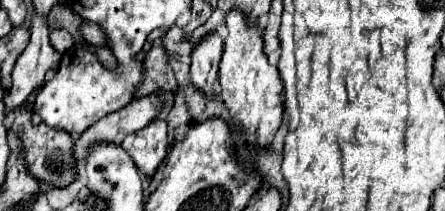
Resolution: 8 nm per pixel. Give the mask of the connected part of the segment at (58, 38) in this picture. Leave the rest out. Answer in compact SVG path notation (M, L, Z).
M52 29L50 31L50 45L58 51L58 53L64 53L68 47L74 45L74 39L68 31L64 29Z

